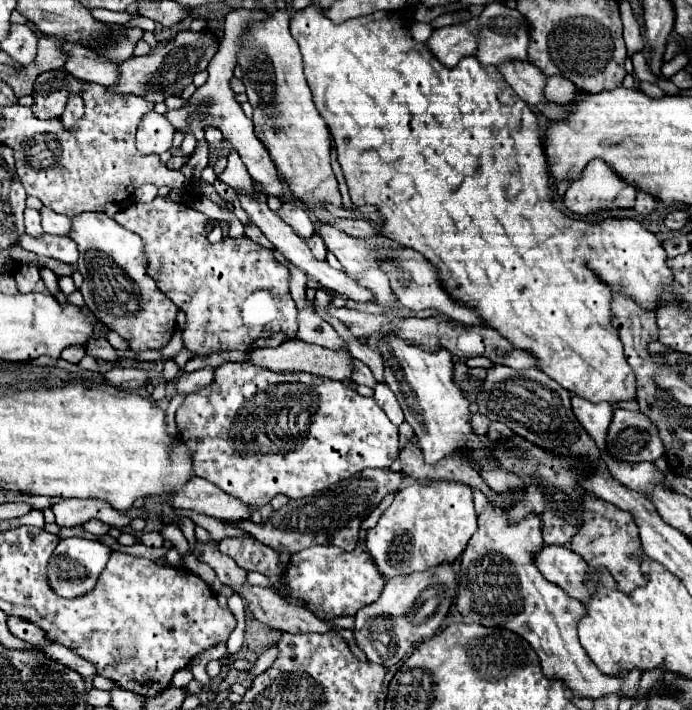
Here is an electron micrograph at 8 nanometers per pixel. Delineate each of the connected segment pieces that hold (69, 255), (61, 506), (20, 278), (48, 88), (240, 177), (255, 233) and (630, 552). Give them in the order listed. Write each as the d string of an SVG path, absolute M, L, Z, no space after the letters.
M41 235L41 237L19 237L19 245L27 251L33 251L41 257L53 257L63 263L75 265L77 263L77 247L71 237L59 237L59 235Z
M61 499L53 505L55 519L61 527L83 525L89 519L101 519L111 527L127 527L131 517L115 511L107 501L99 499Z
M21 265L17 271L15 271L15 281L17 281L17 289L27 293L27 291L35 291L37 287L37 281L39 281L39 269L33 267L33 265Z
M63 69L41 73L33 85L35 99L35 103L31 105L33 113L39 119L59 119L61 113L65 111L69 95L71 93L83 95L83 85L85 81L75 79Z
M232 150L230 151L227 159L229 159L227 169L219 175L219 179L221 179L223 183L231 185L233 189L241 191L243 195L247 195L247 197L251 197L251 199L259 199L259 201L263 201L263 203L265 203L265 201L267 201L267 195L265 195L265 193L255 191L253 181L251 181L251 177L249 177L249 173L247 173L247 169L245 169L245 165L243 165L241 157Z
M249 223L244 227L245 235L247 235L251 241L257 241L259 245L263 245L263 247L267 247L267 249L271 249L271 247L273 247L273 243L271 243L271 241L267 241L267 239L263 237L263 233L261 233L261 230L256 225Z
M587 497L579 515L583 517L583 523L581 523L579 533L569 543L571 549L579 553L593 567L607 567L611 575L615 577L617 587L623 593L629 593L635 587L645 585L647 577L641 573L639 561L637 561L637 557L643 555L643 549L641 549L641 541L639 541L639 533L637 533L637 525L633 517L597 497Z

